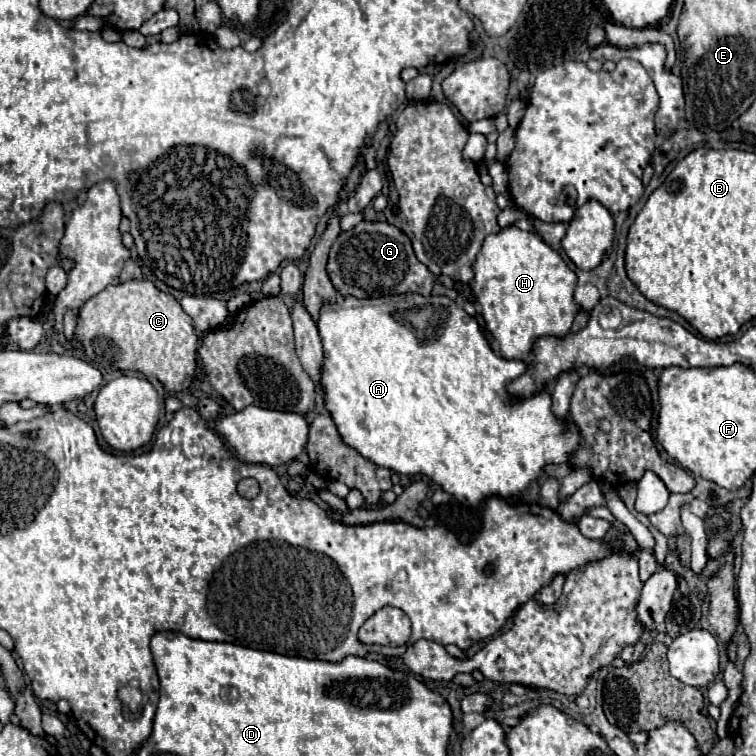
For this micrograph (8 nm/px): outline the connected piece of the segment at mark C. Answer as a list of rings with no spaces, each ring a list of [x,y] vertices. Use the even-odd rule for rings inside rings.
[[[128,280],[124,284],[108,286],[100,294],[92,296],[78,312],[76,338],[82,342],[86,356],[96,362],[96,366],[106,370],[116,368],[142,372],[146,378],[158,378],[168,392],[186,390],[186,380],[190,380],[196,370],[198,336],[194,334],[192,318],[182,310],[180,302],[172,294],[158,290],[150,280]]]

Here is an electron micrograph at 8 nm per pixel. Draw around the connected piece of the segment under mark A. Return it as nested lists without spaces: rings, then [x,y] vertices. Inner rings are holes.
[[[396,294],[396,296],[378,296],[378,298],[364,298],[358,300],[356,296],[342,296],[340,302],[324,302],[320,308],[320,320],[318,320],[318,330],[320,330],[320,340],[324,348],[324,360],[322,360],[322,378],[320,386],[324,390],[324,408],[330,412],[334,418],[334,424],[338,428],[338,434],[342,436],[342,442],[354,450],[358,450],[364,458],[370,462],[382,466],[382,468],[392,468],[398,474],[424,474],[442,490],[450,492],[458,500],[468,500],[472,506],[478,506],[484,498],[488,496],[516,496],[528,488],[532,480],[538,480],[542,476],[542,468],[546,464],[560,464],[568,462],[568,458],[576,452],[580,444],[580,436],[574,434],[560,422],[552,410],[550,410],[550,394],[548,390],[538,392],[536,396],[528,400],[512,400],[506,394],[506,384],[514,378],[518,378],[524,370],[526,364],[520,360],[502,360],[496,356],[486,342],[484,334],[478,328],[478,322],[464,312],[462,306],[458,306],[454,300],[446,296],[422,296],[422,294]]]

